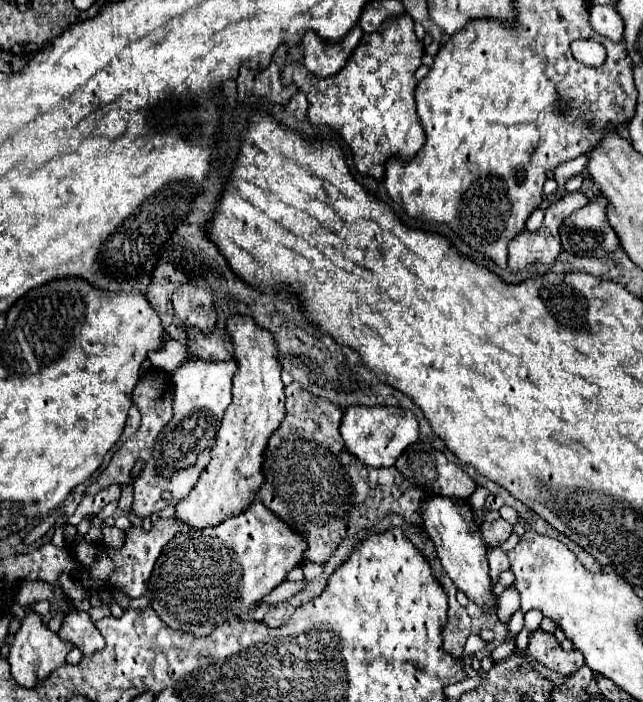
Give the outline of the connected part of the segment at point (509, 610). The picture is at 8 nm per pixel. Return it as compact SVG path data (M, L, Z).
M504 590L504 594L498 600L498 612L496 612L498 620L504 622L504 624L508 624L510 618L512 618L512 614L518 608L520 608L520 596L518 596L518 592L516 590Z

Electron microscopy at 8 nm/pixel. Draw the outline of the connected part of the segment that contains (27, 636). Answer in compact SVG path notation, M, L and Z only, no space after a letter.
M28 612L24 616L24 620L20 622L20 630L14 634L14 640L10 642L10 654L8 654L8 662L12 668L12 676L18 684L22 686L36 686L40 682L44 682L44 678L54 672L56 668L60 668L66 662L66 654L72 650L70 642L64 642L56 632L52 632L44 622L42 616L36 612Z

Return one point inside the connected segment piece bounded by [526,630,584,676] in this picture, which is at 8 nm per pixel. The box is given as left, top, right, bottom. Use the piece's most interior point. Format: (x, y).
(543, 647)

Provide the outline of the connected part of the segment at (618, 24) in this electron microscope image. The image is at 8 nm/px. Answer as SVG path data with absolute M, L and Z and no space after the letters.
M612 4L592 6L592 10L590 10L590 24L604 38L610 38L612 42L620 42L622 40L624 22L622 22L620 14L616 12L616 8Z

